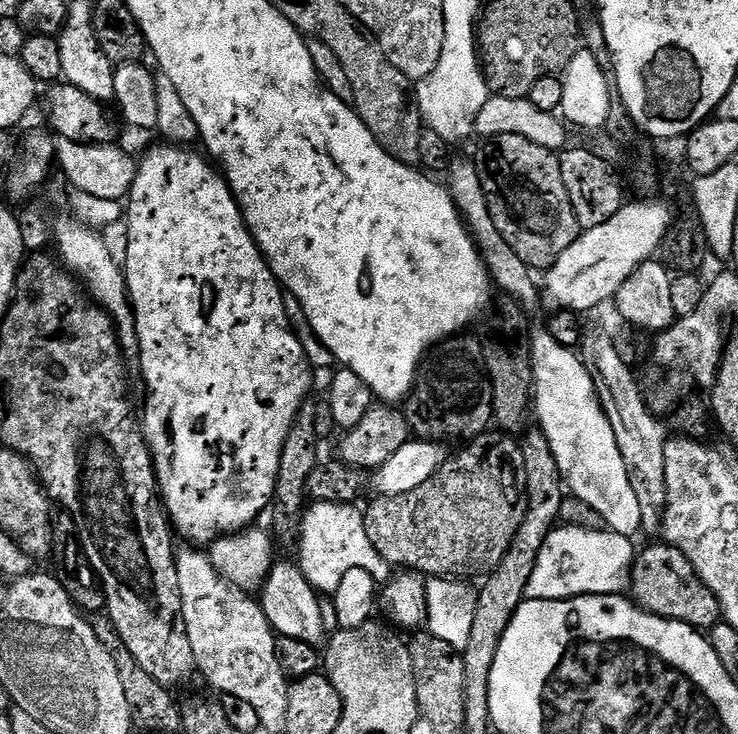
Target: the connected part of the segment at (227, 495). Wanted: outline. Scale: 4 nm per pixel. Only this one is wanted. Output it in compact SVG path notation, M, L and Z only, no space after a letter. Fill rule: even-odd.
M184 146L156 148L145 160L139 161L136 182L126 197L128 245L124 248L122 271L134 313L140 368L144 371L144 384L148 387L148 413L144 416L142 426L155 460L159 491L162 493L166 511L177 529L184 528L185 534L193 536L196 540L204 539L206 542L212 542L225 534L237 534L245 529L251 529L257 523L255 520L267 510L268 503L273 503L284 444L301 415L300 407L303 406L304 399L312 388L312 368L308 365L303 342L292 333L292 324L288 321L288 308L284 305L285 293L282 291L282 285L264 259L264 253L253 240L251 232L248 231L228 181L203 155L195 156L187 150L189 149Z

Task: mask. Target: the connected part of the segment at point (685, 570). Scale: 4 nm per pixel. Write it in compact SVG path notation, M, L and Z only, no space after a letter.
M667 542L639 553L630 577L630 592L647 611L668 620L677 620L697 630L711 630L721 623L718 598L700 580L695 566L682 550Z

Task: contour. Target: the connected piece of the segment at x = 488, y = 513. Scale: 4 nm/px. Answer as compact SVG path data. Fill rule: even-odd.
M491 434L477 435L472 441L473 444L469 446L465 452L460 452L456 457L454 455L448 458L445 464L441 467L444 472L440 469L433 474L432 484L425 484L424 488L420 486L420 492L411 490L410 493L404 493L401 496L380 496L376 498L372 504L372 509L367 509L367 526L369 536L373 543L376 544L381 555L388 560L390 565L397 566L397 564L405 564L405 569L415 570L417 573L423 574L422 572L428 573L434 578L464 578L460 576L480 576L483 577L485 574L491 573L493 568L499 566L502 562L504 555L510 550L510 546L514 542L514 538L518 534L518 530L522 526L524 521L524 512L526 509L525 501L522 499L522 469L524 466L524 458L522 455L522 448L519 443L516 444L511 435L508 434L497 434L498 436L490 436Z

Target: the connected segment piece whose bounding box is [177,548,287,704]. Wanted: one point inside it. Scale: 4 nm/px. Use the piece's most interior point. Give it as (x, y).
(235, 645)

